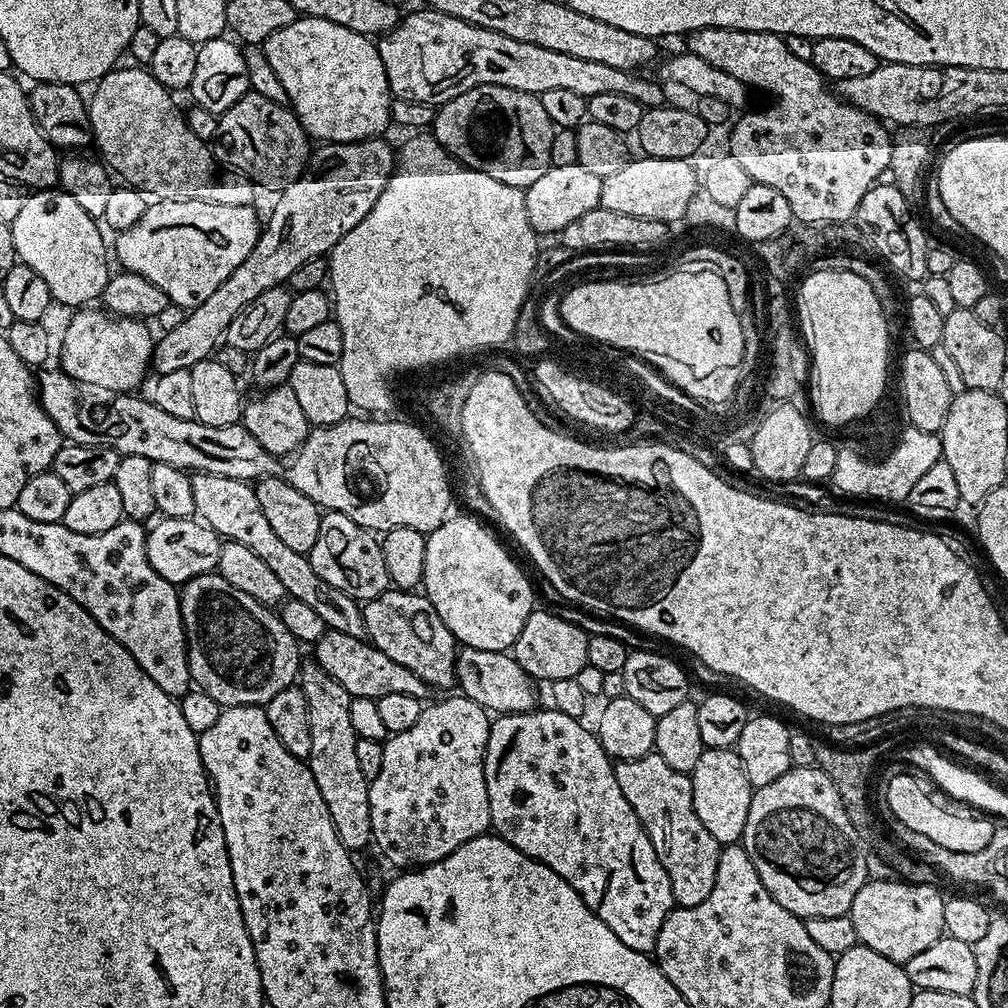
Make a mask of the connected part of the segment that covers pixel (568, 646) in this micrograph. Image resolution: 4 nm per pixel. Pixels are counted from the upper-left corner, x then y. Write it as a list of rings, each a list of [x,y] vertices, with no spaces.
[[[534,610],[526,618],[526,626],[522,626],[522,634],[518,634],[514,655],[522,670],[529,672],[532,679],[537,682],[576,678],[578,670],[582,670],[588,664],[586,658],[588,637],[589,633],[583,632],[574,621],[567,620],[564,616],[555,616],[552,612]]]

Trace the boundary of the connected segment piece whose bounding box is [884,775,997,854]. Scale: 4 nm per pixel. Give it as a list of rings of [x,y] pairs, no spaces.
[[[915,775],[898,776],[888,778],[884,784],[884,800],[889,808],[887,811],[898,818],[898,822],[903,822],[910,830],[938,842],[938,846],[946,846],[946,850],[958,850],[958,854],[974,854],[983,850],[990,838],[994,838],[997,825],[987,815],[973,814],[968,810],[951,812],[950,809],[943,808],[934,797],[928,796],[927,790],[916,780]]]

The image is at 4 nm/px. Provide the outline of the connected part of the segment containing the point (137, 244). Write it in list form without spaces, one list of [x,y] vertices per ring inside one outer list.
[[[156,200],[149,203],[145,212],[134,226],[130,226],[124,232],[115,237],[114,260],[125,272],[133,272],[158,286],[162,294],[170,304],[176,304],[179,308],[191,310],[197,308],[254,250],[254,246],[260,237],[261,221],[256,221],[255,207],[252,204],[246,206],[218,206],[214,202],[198,202],[197,200]]]

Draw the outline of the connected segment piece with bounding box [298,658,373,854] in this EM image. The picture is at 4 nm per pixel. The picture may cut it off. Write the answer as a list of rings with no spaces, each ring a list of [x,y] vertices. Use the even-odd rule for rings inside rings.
[[[308,658],[301,663],[298,686],[306,694],[306,706],[310,714],[310,754],[307,758],[310,774],[314,774],[314,782],[318,782],[318,794],[322,794],[322,802],[326,802],[326,810],[330,810],[330,822],[334,822],[334,830],[342,842],[342,846],[353,854],[359,854],[367,844],[373,843],[372,827],[370,826],[370,781],[362,774],[358,766],[358,754],[354,750],[357,734],[350,723],[350,702],[352,696],[339,682],[334,682],[330,676],[316,663]]]

